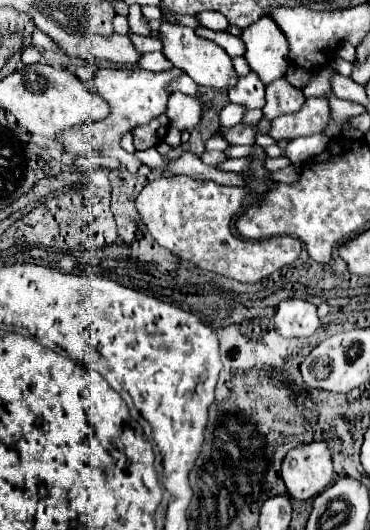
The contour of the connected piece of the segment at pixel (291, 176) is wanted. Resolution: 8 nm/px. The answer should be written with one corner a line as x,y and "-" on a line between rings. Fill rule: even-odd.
287,166
285,170
273,172
273,174
271,174
271,178
273,178
275,182
283,182
283,184
293,184
293,182
297,182
297,178
299,178
299,172
295,170
295,166

